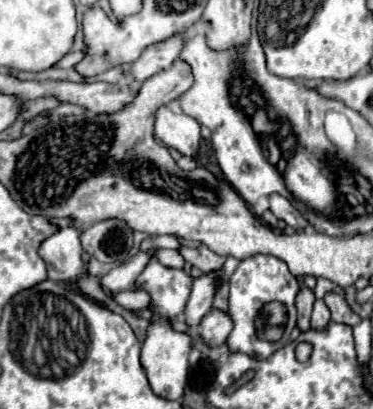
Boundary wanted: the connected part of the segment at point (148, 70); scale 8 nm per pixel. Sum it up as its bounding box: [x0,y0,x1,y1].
[131,33,185,81]

